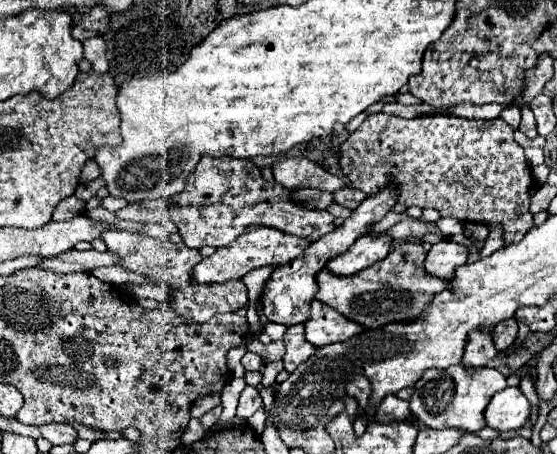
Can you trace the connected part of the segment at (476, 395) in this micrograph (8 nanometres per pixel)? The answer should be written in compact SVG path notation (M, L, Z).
M463 363L451 365L447 369L429 369L423 377L415 383L415 393L409 401L411 413L419 423L431 429L445 429L455 427L461 431L479 431L485 427L483 411L491 397L505 389L505 377L493 367L465 367Z

